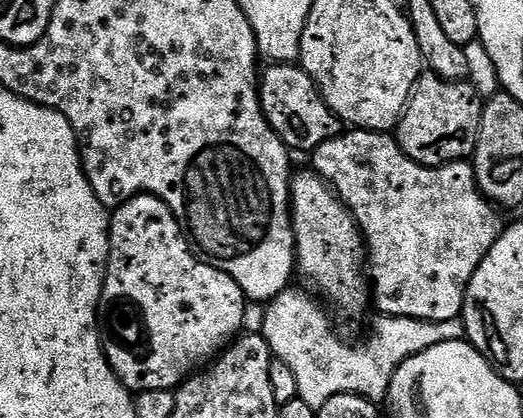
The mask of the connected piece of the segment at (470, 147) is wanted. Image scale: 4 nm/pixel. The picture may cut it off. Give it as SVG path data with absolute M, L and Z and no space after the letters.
M420 72L419 82L415 84L411 100L397 126L401 151L418 165L432 167L468 160L475 152L484 104L484 99L479 97L469 80L446 81L436 73Z

